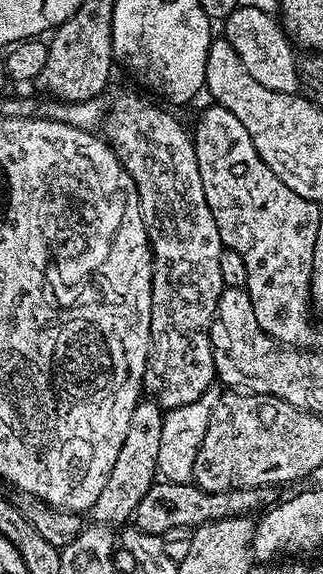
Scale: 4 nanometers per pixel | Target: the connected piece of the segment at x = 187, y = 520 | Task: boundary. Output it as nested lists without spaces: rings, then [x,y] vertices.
[[[164,479],[158,480],[139,499],[135,514],[136,528],[156,533],[165,534],[173,527],[185,527],[194,530],[199,525],[205,525],[208,521],[218,521],[228,517],[248,517],[272,506],[278,500],[278,490],[273,487],[264,489],[236,489],[235,491],[223,491],[222,493],[208,493],[195,484],[184,485]]]

